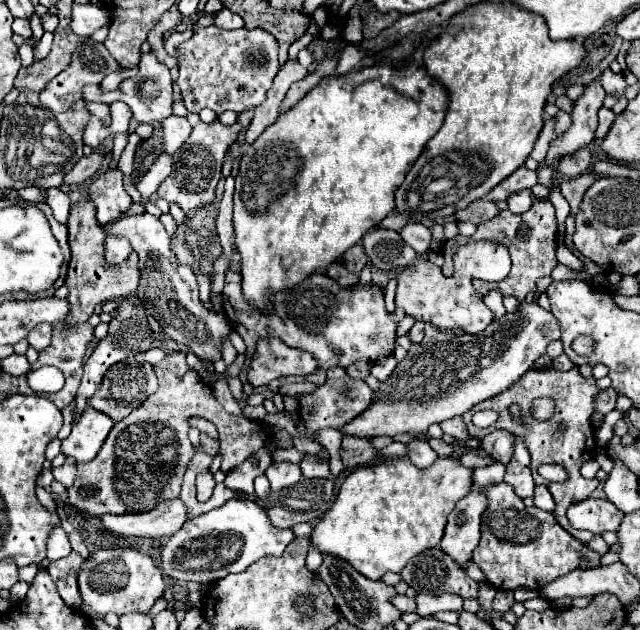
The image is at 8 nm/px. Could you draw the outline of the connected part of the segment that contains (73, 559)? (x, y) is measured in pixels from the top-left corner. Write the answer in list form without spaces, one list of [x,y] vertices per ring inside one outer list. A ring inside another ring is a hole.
[[[70,552],[66,558],[50,562],[50,566],[48,566],[48,572],[58,588],[58,594],[62,596],[62,600],[68,606],[72,606],[76,610],[80,608],[80,592],[78,592],[76,576],[78,576],[78,568],[82,562],[84,560],[78,552]]]

